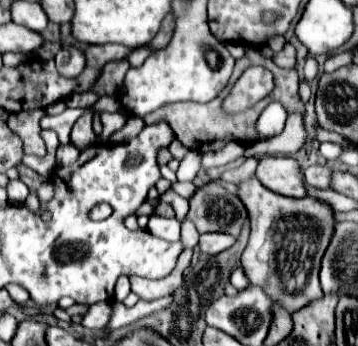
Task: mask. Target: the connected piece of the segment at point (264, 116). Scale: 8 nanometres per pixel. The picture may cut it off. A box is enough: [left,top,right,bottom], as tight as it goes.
[257,101,287,139]

